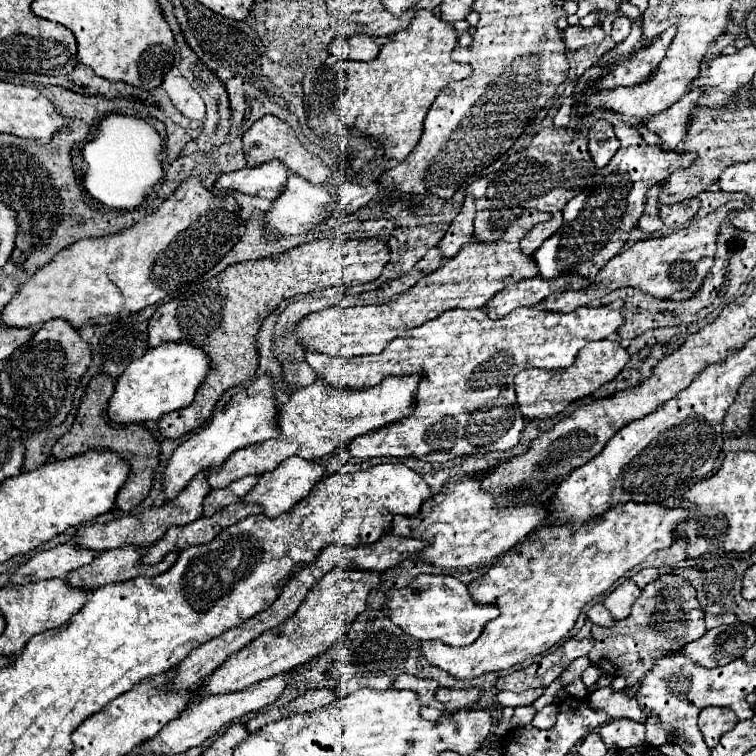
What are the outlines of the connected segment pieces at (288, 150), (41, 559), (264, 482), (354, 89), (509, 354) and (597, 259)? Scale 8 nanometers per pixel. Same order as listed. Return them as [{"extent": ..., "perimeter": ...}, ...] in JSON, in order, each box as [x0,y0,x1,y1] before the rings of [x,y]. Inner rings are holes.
[{"extent":[242,115,330,183],"perimeter":[[[266,115],[266,117],[258,119],[258,121],[244,133],[242,141],[244,141],[244,157],[246,157],[246,161],[248,161],[248,167],[266,163],[266,161],[270,161],[270,159],[280,159],[280,161],[286,163],[286,167],[288,167],[292,173],[296,173],[296,175],[312,181],[312,183],[326,183],[326,181],[328,181],[330,167],[328,167],[318,155],[310,153],[310,151],[300,143],[300,139],[296,137],[294,129],[292,129],[286,121],[282,121],[282,119],[274,117],[274,115]]]},{"extent":[10,543,98,585],"perimeter":[[[74,543],[56,545],[50,551],[36,553],[32,559],[28,559],[24,565],[16,569],[10,583],[12,585],[26,585],[40,579],[52,579],[52,577],[66,577],[70,571],[88,565],[98,551],[80,549]]]},{"extent":[244,457,326,517],"perimeter":[[[288,457],[284,463],[280,463],[278,469],[262,473],[256,487],[244,497],[248,503],[258,503],[264,507],[264,515],[276,517],[280,513],[286,513],[292,509],[302,497],[308,497],[310,491],[326,477],[326,467],[320,461],[304,461],[302,457]]]},{"extent":[304,11,472,161],"perimeter":[[[416,11],[412,23],[394,35],[380,47],[380,53],[372,61],[338,61],[334,65],[324,65],[304,77],[304,105],[308,115],[308,125],[318,137],[342,137],[344,129],[358,129],[362,135],[374,137],[386,147],[386,157],[402,161],[416,147],[422,137],[424,119],[430,105],[438,93],[452,81],[460,81],[472,75],[470,65],[458,65],[450,59],[452,49],[458,45],[458,33],[452,23],[440,19],[432,11]]]},{"extent":[306,299,624,463],"perimeter":[[[618,299],[610,305],[600,307],[578,307],[572,313],[556,313],[536,307],[520,307],[508,313],[502,319],[492,321],[488,317],[488,309],[448,309],[440,317],[412,329],[410,333],[396,337],[388,343],[388,347],[378,355],[364,357],[330,357],[322,353],[308,351],[306,361],[316,371],[318,379],[324,379],[332,387],[338,389],[366,389],[380,383],[390,375],[412,375],[422,373],[422,381],[416,393],[416,409],[412,417],[400,419],[398,423],[386,425],[384,429],[360,435],[348,445],[354,457],[370,459],[370,457],[416,457],[422,461],[446,463],[460,455],[484,453],[484,451],[502,451],[512,449],[520,441],[520,433],[526,425],[522,413],[516,405],[514,393],[514,377],[524,367],[542,367],[542,369],[558,369],[570,367],[578,355],[578,351],[594,341],[606,339],[610,333],[618,331],[624,325],[622,313],[624,301]]]},{"extent":[534,109,696,281],"perimeter":[[[600,109],[600,119],[612,123],[616,137],[620,141],[618,153],[610,159],[604,169],[598,169],[592,177],[592,189],[580,193],[564,207],[564,225],[534,253],[540,277],[560,277],[560,273],[580,273],[590,281],[596,273],[624,247],[628,233],[638,225],[638,219],[646,207],[646,193],[652,185],[662,183],[674,171],[690,167],[696,153],[664,151],[648,145],[640,133],[646,125],[632,125],[622,119],[622,115]]]}]

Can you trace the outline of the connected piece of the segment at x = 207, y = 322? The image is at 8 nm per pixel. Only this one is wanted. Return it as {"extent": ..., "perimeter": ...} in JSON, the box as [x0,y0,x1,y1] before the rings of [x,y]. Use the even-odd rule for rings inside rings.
{"extent":[148,239,390,437],"perimeter":[[[318,239],[298,245],[274,257],[244,261],[226,267],[220,275],[208,279],[202,289],[190,297],[176,297],[162,303],[148,323],[148,345],[158,347],[168,341],[194,343],[210,355],[210,373],[196,391],[194,401],[186,409],[172,411],[158,419],[164,437],[182,437],[202,427],[220,395],[244,381],[254,379],[258,369],[256,335],[264,319],[284,301],[296,295],[320,291],[326,287],[354,287],[374,281],[390,261],[390,247],[382,239],[342,241]],[[218,293],[220,293],[220,325],[218,325]]]}

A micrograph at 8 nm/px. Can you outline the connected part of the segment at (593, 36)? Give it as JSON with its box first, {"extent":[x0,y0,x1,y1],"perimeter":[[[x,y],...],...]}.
{"extent":[562,25,604,51],"perimeter":[[[574,25],[574,27],[566,27],[562,31],[562,41],[564,41],[568,51],[576,51],[588,43],[600,43],[602,39],[604,39],[604,33],[600,27],[594,27],[590,31],[590,29],[584,29],[580,25]]]}

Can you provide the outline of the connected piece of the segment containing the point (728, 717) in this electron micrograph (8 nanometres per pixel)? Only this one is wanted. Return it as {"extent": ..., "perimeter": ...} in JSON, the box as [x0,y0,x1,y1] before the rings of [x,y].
{"extent":[698,707,736,747],"perimeter":[[[708,707],[700,713],[698,719],[698,727],[704,735],[704,741],[708,747],[718,745],[720,737],[724,733],[728,733],[730,729],[734,729],[736,725],[736,715],[730,709],[722,709],[722,707]]]}

